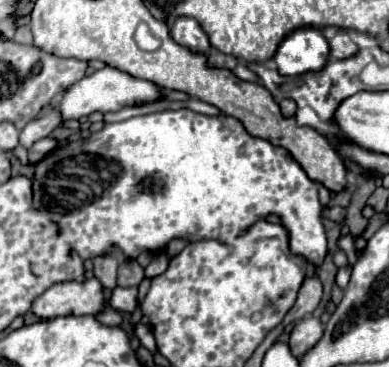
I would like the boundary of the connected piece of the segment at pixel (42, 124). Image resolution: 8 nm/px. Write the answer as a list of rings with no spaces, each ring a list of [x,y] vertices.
[[[51,109],[47,115],[41,117],[41,121],[31,121],[25,125],[25,129],[21,131],[21,137],[19,137],[19,143],[29,149],[35,141],[51,135],[51,131],[55,127],[59,127],[63,121],[61,121],[61,115],[57,109]]]

